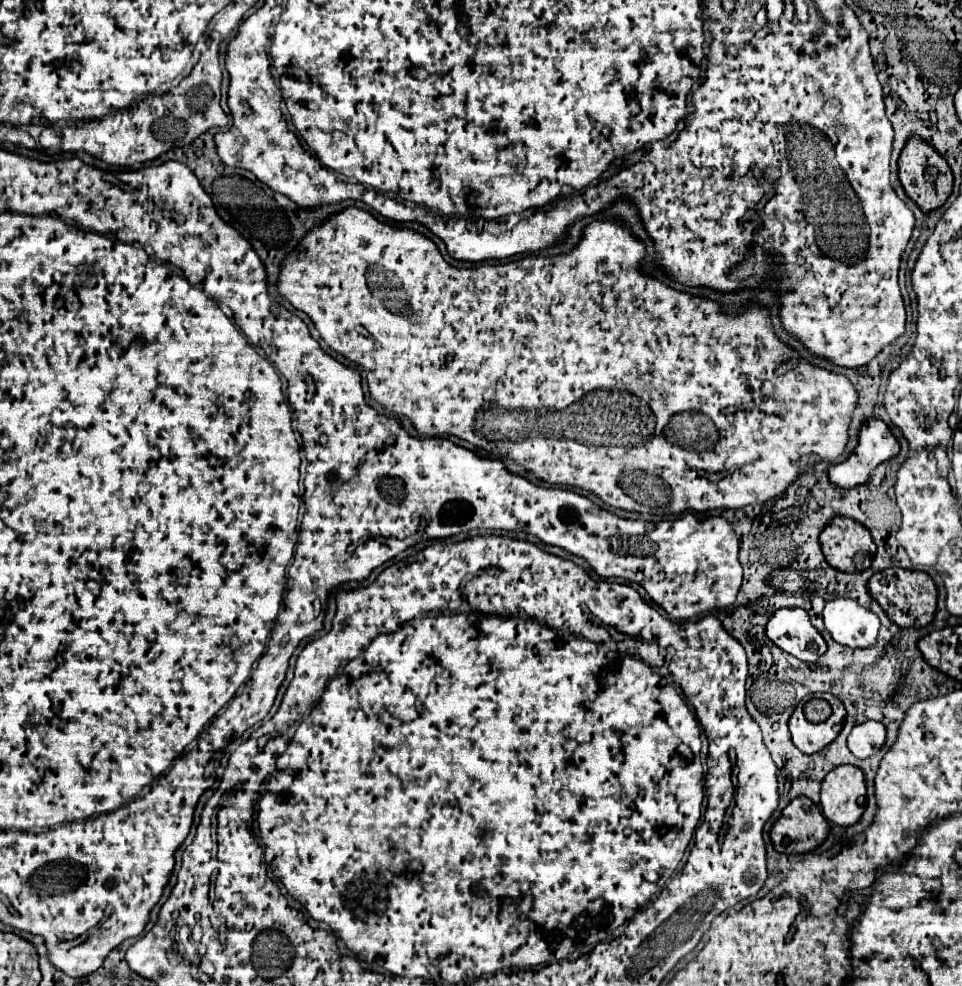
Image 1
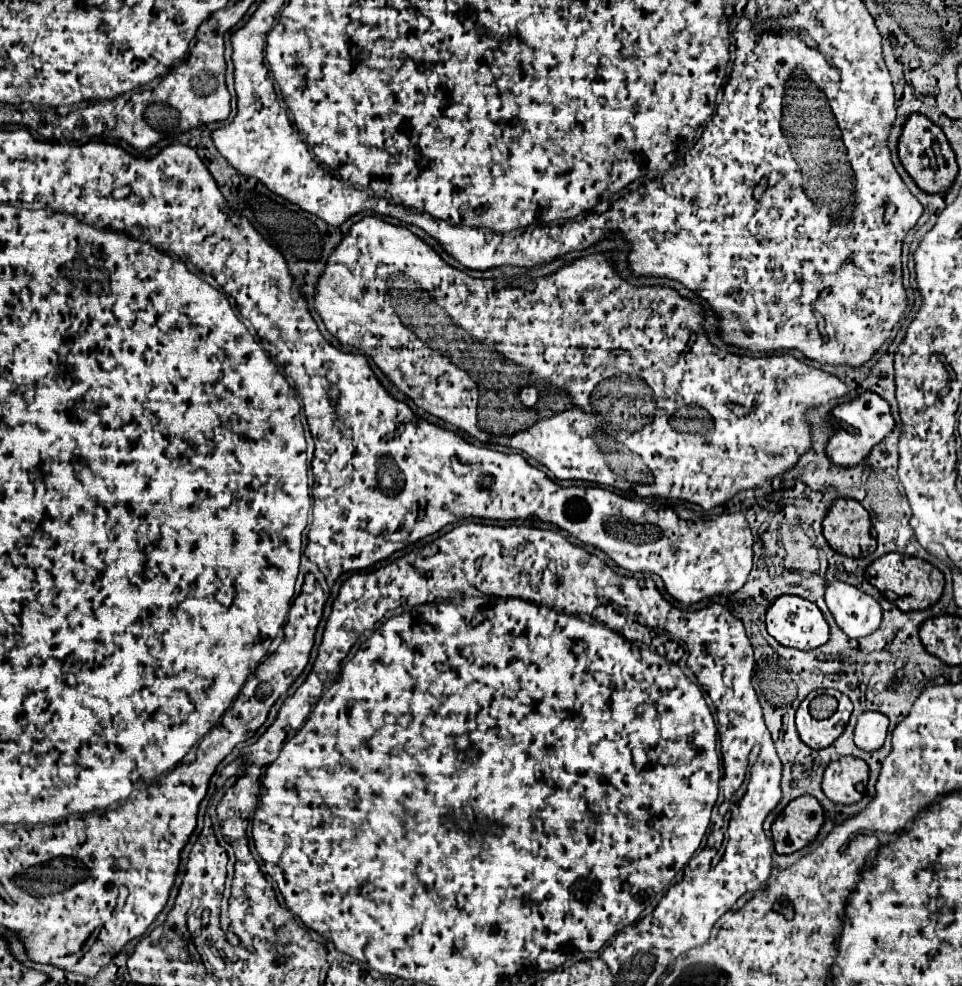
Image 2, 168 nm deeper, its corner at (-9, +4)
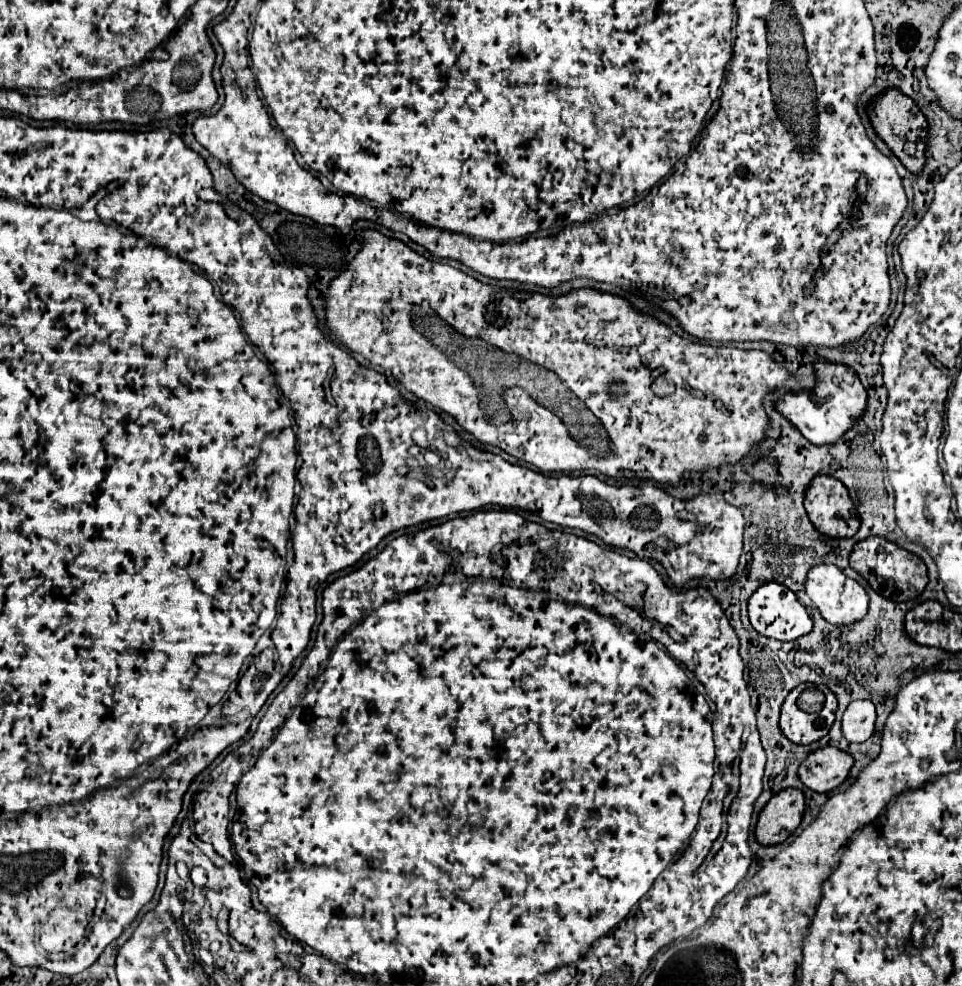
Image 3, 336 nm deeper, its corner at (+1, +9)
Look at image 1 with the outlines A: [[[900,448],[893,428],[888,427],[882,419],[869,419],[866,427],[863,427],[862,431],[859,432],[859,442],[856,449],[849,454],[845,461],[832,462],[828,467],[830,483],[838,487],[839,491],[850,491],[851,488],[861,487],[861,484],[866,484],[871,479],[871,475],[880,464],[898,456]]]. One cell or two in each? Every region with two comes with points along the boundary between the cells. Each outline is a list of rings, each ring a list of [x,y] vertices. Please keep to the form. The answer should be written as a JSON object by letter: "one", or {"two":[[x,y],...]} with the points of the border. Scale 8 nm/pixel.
{"A":"one"}

